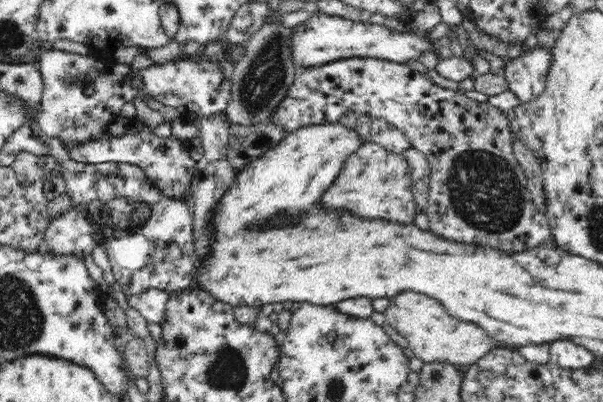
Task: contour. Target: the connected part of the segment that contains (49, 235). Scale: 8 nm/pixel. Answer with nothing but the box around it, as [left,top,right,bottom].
[42,205,100,259]

